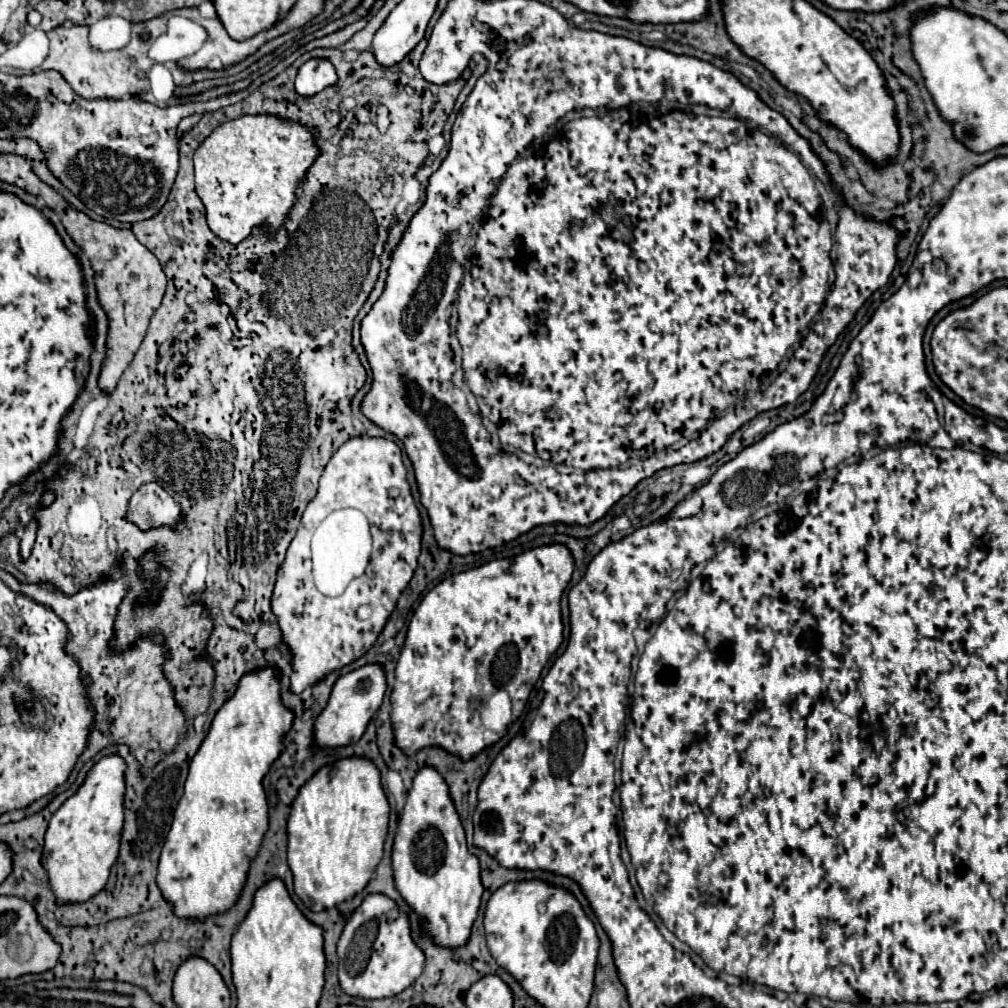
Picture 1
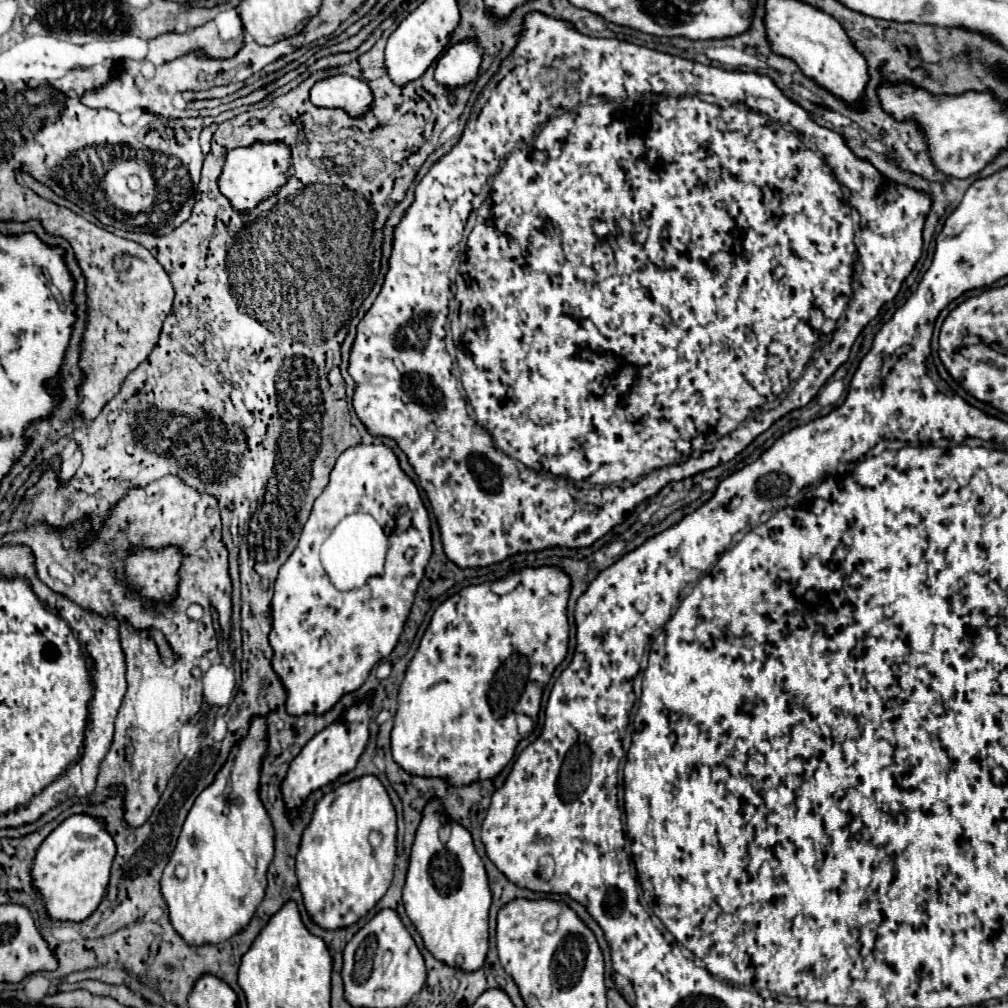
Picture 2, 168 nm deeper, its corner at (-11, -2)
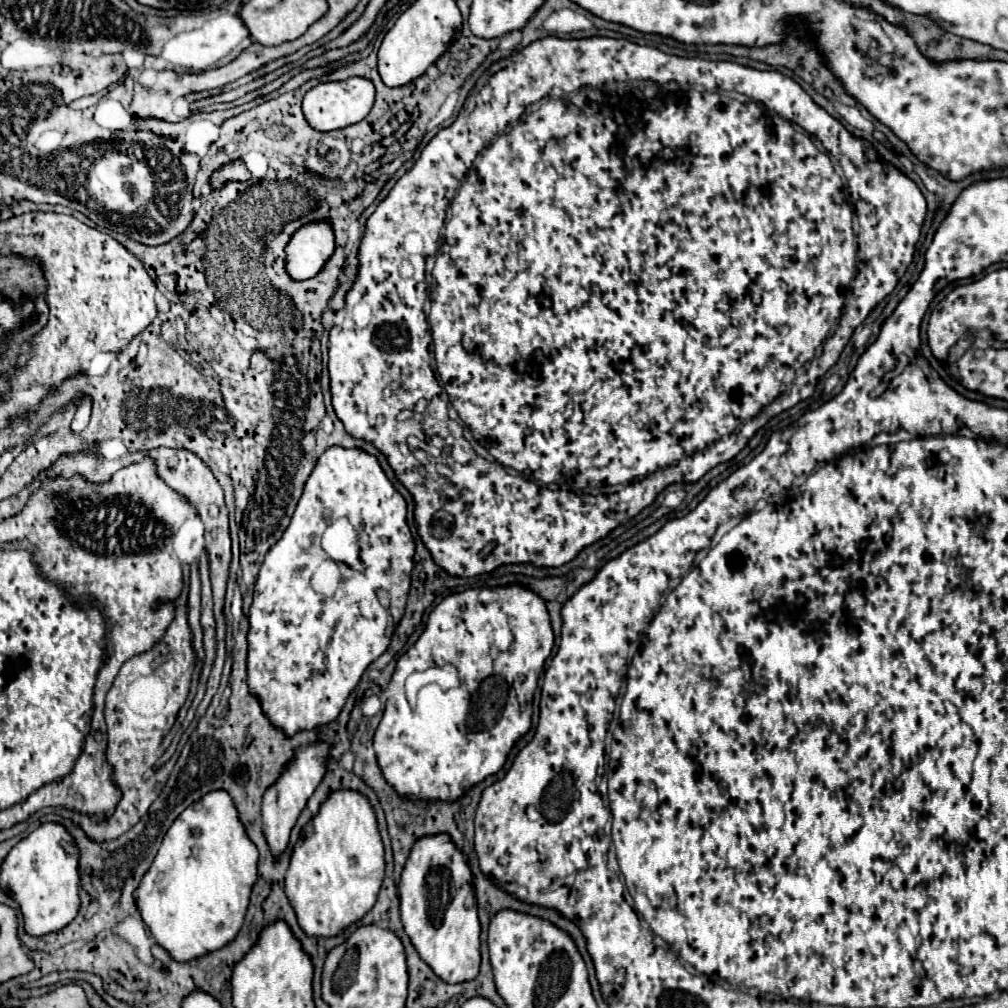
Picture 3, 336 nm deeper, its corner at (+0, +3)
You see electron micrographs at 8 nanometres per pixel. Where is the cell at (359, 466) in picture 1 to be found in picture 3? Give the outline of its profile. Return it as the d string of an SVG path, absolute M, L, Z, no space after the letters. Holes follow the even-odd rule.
M331 446L325 450L317 460L313 474L307 478L291 524L261 564L249 612L247 684L271 722L281 726L285 734L297 734L335 720L365 668L387 650L393 630L405 610L414 554L415 540L407 524L405 498L385 476L379 460L359 448ZM341 514L353 518L353 526L361 526L361 562L365 562L365 570L361 574L349 574L347 580L339 584L333 598L327 598L311 586L311 574L323 562L323 550L317 546L317 538L321 538L321 530Z

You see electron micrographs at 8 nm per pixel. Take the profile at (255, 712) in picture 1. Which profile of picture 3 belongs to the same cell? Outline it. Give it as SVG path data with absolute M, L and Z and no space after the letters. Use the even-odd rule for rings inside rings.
M213 790L185 808L167 830L161 848L135 894L143 922L149 926L157 944L179 962L187 962L189 958L219 950L225 942L231 942L243 926L251 886L257 880L257 858L259 850L249 840L239 812L225 790Z

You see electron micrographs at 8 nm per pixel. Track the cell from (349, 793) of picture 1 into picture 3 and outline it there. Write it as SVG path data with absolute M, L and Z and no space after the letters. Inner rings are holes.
M337 790L327 796L319 812L303 826L301 838L293 848L291 862L285 874L285 892L297 914L299 926L309 936L337 936L347 926L363 918L375 904L377 892L383 884L385 860L383 860L383 842L377 830L375 812L365 794L359 790Z

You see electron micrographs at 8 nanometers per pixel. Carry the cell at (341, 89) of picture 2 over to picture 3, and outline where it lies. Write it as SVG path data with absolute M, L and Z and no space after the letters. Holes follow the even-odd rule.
M347 78L341 82L321 82L305 94L303 114L313 128L317 128L321 132L329 132L329 130L337 130L337 128L345 128L345 126L361 122L369 114L373 102L375 102L375 88L373 88L373 82L367 78Z

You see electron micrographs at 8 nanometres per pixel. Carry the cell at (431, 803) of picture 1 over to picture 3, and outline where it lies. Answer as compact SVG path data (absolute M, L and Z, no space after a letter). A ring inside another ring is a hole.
M435 834L435 836L421 836L407 858L407 864L401 874L399 882L399 900L401 900L401 920L405 926L407 936L411 938L413 946L429 962L433 972L443 978L445 982L465 982L473 980L479 974L479 918L477 918L477 904L469 906L469 898L473 894L471 884L471 870L463 856L463 852L453 844L449 834Z

